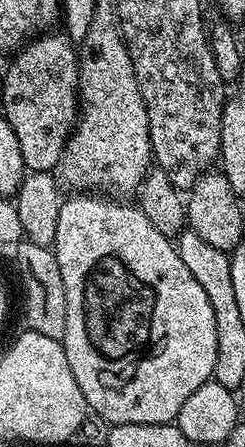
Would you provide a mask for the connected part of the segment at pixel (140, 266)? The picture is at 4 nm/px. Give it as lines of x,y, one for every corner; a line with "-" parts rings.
74,193
71,199
62,199
60,213
56,221
56,237
52,250
60,265
60,277
64,281
64,297
68,305
68,325
64,329
64,337
60,341
66,351
68,365
72,365
72,377
76,377
76,385
80,385
80,393
84,393
87,408
93,414
104,417
106,422
131,423
132,425
156,425
172,423
177,420
184,401
200,389
200,385
211,382
216,365
216,313
212,313
212,304
208,301
208,293
204,293
204,285
199,285
196,277
180,261
180,253
172,242
171,236
165,235
152,225
138,205
129,207
129,202
115,201
98,193

